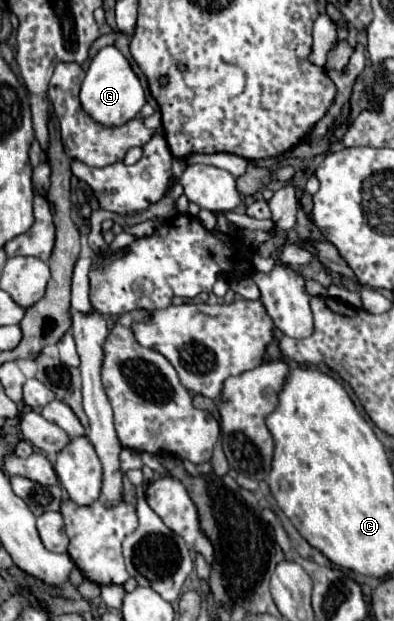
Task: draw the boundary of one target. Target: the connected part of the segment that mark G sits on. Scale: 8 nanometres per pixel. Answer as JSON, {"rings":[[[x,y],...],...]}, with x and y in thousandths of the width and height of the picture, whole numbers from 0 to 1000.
{"rings":[[[284,72],[254,79],[249,89],[228,98],[228,108],[218,114],[218,124],[208,130],[203,163],[208,163],[213,179],[239,195],[249,195],[259,201],[279,201],[279,205],[284,201],[315,201],[371,166],[365,143],[355,137],[350,121],[335,114],[325,95],[294,76],[284,76]]]}

